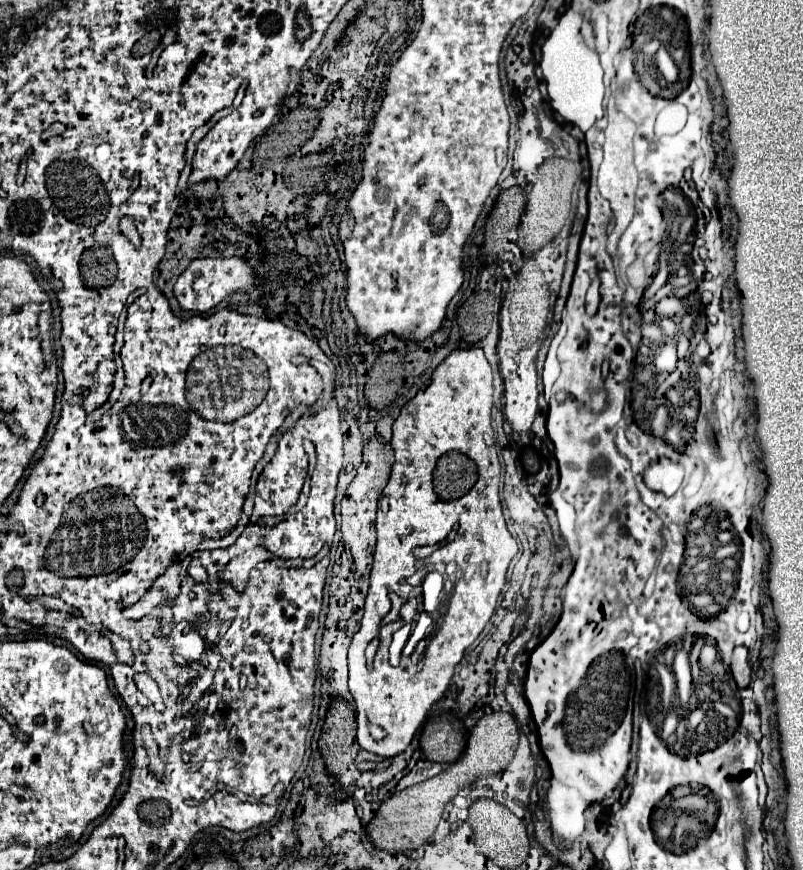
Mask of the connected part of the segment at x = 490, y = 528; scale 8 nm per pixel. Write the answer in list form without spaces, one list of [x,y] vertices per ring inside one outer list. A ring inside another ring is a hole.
[[[455,349],[437,365],[429,387],[417,393],[393,423],[391,447],[395,451],[395,465],[379,497],[371,587],[365,599],[361,627],[375,627],[375,631],[379,631],[381,619],[391,610],[391,601],[387,601],[389,591],[402,592],[402,585],[406,583],[402,580],[418,571],[413,549],[445,540],[453,525],[458,525],[459,529],[452,542],[423,559],[424,568],[431,566],[443,577],[443,589],[439,606],[431,615],[440,618],[433,620],[438,625],[437,630],[440,626],[441,629],[431,635],[421,663],[415,666],[407,657],[398,667],[389,665],[385,659],[385,626],[377,636],[380,644],[371,663],[365,659],[365,647],[373,639],[371,631],[369,637],[365,635],[367,631],[357,631],[349,647],[349,691],[355,701],[359,725],[357,741],[365,751],[385,759],[405,751],[427,721],[431,707],[449,687],[455,665],[495,613],[507,567],[517,553],[517,541],[507,531],[501,513],[497,491],[501,467],[495,443],[487,439],[493,437],[491,405],[493,375],[483,351]],[[385,539],[393,539],[393,543],[389,541],[389,545],[385,545]]]

